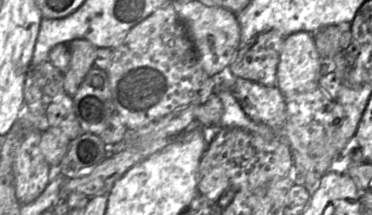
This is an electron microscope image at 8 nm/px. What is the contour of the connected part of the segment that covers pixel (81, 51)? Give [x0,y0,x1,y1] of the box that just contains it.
[64,39,96,96]

